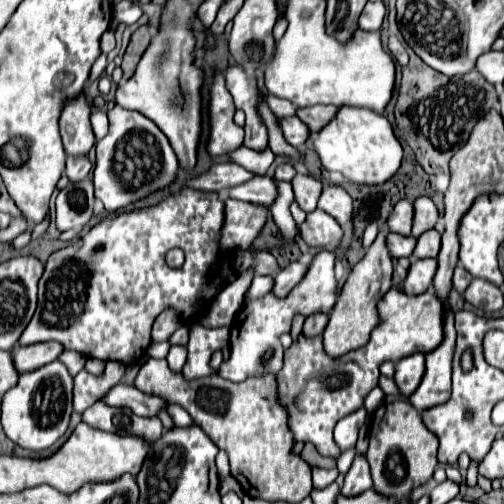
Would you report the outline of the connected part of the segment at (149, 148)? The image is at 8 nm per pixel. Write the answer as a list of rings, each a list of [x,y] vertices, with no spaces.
[[[116,106],[108,110],[108,120],[108,134],[96,142],[94,188],[104,208],[116,212],[170,186],[178,174],[178,160],[168,138],[146,116]]]

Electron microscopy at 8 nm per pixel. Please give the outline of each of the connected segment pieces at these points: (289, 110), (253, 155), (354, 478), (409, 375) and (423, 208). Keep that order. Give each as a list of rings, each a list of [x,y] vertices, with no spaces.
[[[268,94],[268,106],[270,110],[278,116],[278,118],[290,118],[296,114],[296,106],[290,102],[290,100],[284,100],[284,98],[278,98],[274,94]]]
[[[242,145],[236,152],[232,152],[228,158],[222,156],[222,158],[214,158],[214,162],[238,162],[240,166],[244,166],[246,170],[250,172],[256,172],[256,174],[266,174],[266,170],[272,166],[274,162],[274,154],[266,148],[266,150],[255,151]]]
[[[356,454],[356,458],[346,474],[342,492],[346,492],[346,496],[356,496],[358,492],[364,492],[368,488],[372,488],[372,478],[370,478],[370,468],[368,468],[366,456]]]
[[[412,354],[406,356],[402,362],[396,364],[394,380],[402,392],[402,396],[410,398],[424,376],[424,354]]]
[[[416,198],[414,200],[414,226],[412,226],[412,234],[418,238],[420,234],[432,230],[436,226],[440,218],[440,212],[436,208],[436,204],[432,202],[432,198]]]

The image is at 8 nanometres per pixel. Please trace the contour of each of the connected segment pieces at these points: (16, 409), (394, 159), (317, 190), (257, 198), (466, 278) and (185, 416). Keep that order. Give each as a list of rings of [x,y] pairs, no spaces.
[[[60,360],[50,362],[34,372],[24,372],[18,384],[10,392],[6,392],[2,400],[2,426],[6,436],[14,444],[34,452],[42,452],[54,446],[54,442],[64,436],[70,424],[72,390],[74,376]]]
[[[342,106],[338,116],[318,132],[314,148],[326,170],[340,172],[354,184],[384,184],[398,172],[404,156],[402,144],[386,116],[350,106]]]
[[[296,174],[292,186],[294,186],[294,196],[298,206],[304,212],[314,212],[318,206],[318,198],[322,194],[322,182],[308,174]]]
[[[256,176],[254,180],[246,182],[244,186],[232,188],[230,198],[252,202],[252,204],[262,204],[262,206],[272,206],[274,200],[278,198],[278,186],[268,176]]]
[[[458,264],[458,266],[456,266],[456,270],[454,270],[454,278],[452,278],[454,290],[456,290],[456,292],[460,292],[460,294],[464,294],[464,290],[470,286],[470,282],[472,282],[470,272],[466,272],[466,268],[462,268],[462,266]]]
[[[170,404],[168,414],[172,416],[174,424],[176,424],[176,426],[180,426],[180,428],[188,428],[188,426],[192,426],[192,424],[194,424],[192,416],[190,416],[182,406],[178,406],[178,404]]]

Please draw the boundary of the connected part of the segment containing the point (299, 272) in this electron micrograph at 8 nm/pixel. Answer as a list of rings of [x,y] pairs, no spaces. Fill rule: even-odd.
[[[292,262],[284,270],[280,270],[274,276],[274,282],[276,282],[274,284],[274,294],[276,296],[286,296],[306,276],[306,270],[308,270],[308,264],[304,264],[304,262]]]

